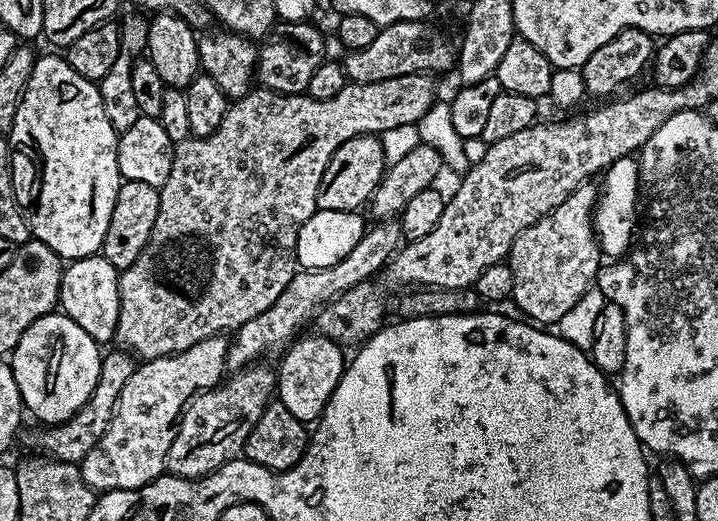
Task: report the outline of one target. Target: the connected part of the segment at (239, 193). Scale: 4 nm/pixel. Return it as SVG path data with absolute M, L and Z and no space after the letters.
M415 72L406 74L402 78L386 78L382 82L366 82L365 84L349 82L340 93L334 94L334 98L325 100L310 98L307 94L287 96L281 92L271 92L269 88L263 86L256 86L242 99L229 103L228 112L222 118L222 126L218 126L214 134L192 136L183 140L175 149L170 166L170 178L166 178L166 182L160 187L158 219L154 222L154 230L150 230L150 242L146 242L142 254L138 254L138 262L134 262L134 266L120 272L120 309L116 323L115 343L125 344L125 346L120 345L125 349L133 348L128 350L135 353L141 361L154 360L163 356L173 356L182 350L190 350L190 346L211 336L231 333L241 328L246 322L250 322L250 318L262 314L262 310L270 307L274 298L278 298L278 294L286 290L286 282L290 282L290 278L294 278L294 274L298 271L296 263L298 234L304 223L318 210L316 206L318 186L322 182L322 174L326 174L326 166L330 158L334 158L334 150L338 150L342 142L350 142L350 138L355 136L381 134L407 124L419 125L426 110L430 110L430 106L438 100L436 84L432 80L435 79L427 72Z

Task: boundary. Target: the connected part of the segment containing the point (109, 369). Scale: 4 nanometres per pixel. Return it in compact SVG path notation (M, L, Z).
M105 351L103 353L100 362L100 377L88 401L70 419L43 429L45 432L36 440L37 446L40 447L37 449L43 455L51 456L53 460L65 460L71 464L79 464L86 458L86 454L90 454L90 450L94 450L94 446L98 446L98 442L102 442L102 434L106 434L114 418L118 398L122 398L122 390L126 387L126 381L138 367L137 361L131 355L120 352Z

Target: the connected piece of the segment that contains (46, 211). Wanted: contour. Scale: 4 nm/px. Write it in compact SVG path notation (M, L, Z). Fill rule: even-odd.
M37 55L30 82L25 86L24 96L14 114L11 140L20 140L20 144L36 144L36 148L44 152L44 160L48 163L44 171L44 200L31 235L57 252L61 261L81 260L97 255L103 249L106 226L110 226L110 214L114 214L114 202L122 183L116 157L117 139L118 134L114 126L110 126L110 118L106 118L97 81L82 78L82 74L78 74L78 70L74 70L63 55Z

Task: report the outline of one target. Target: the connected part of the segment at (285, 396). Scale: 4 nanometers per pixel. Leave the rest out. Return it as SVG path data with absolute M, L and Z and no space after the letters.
M319 334L303 336L301 335L283 353L285 356L280 360L278 400L279 403L286 406L286 410L290 410L290 414L294 414L294 418L305 422L315 422L324 412L324 407L330 402L330 398L342 378L346 367L346 355L344 356L345 349L335 340Z

